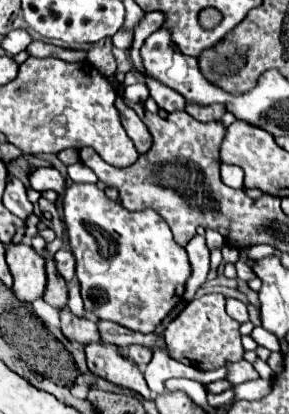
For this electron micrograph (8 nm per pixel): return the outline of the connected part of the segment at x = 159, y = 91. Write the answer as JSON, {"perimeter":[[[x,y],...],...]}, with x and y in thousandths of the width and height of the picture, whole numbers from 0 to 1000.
{"perimeter":[[[509,188],[509,208],[522,222],[522,237],[550,251],[550,261],[564,261],[578,271],[612,271],[612,266],[640,261],[640,246],[619,246],[619,222],[592,217],[585,208],[571,208],[529,188]]]}

